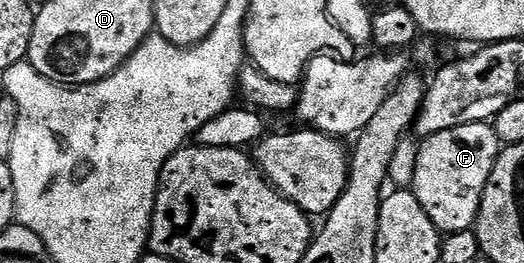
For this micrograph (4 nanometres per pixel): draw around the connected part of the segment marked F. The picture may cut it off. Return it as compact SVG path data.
M482 121L458 125L449 131L441 131L432 137L422 138L421 144L423 146L415 157L415 174L411 177L410 188L421 203L421 207L425 207L425 215L433 219L433 223L443 235L472 228L479 214L485 183L489 183L489 175L493 171L495 161L499 158L501 142L494 128Z

